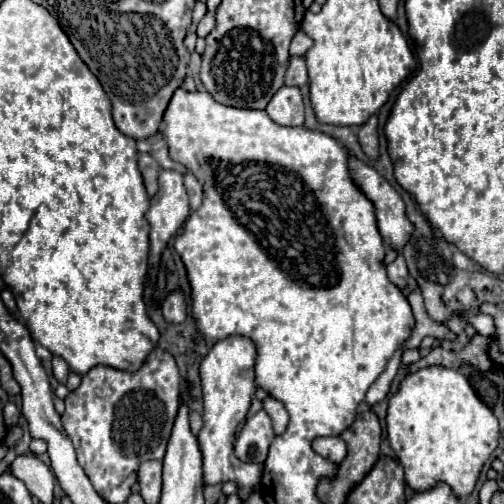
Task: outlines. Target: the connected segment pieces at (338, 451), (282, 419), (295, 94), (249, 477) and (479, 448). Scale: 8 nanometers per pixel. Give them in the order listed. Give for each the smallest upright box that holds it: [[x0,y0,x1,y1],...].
[[312,436,346,464],[264,396,290,436],[264,86,304,126],[198,336,262,502],[386,366,498,498]]

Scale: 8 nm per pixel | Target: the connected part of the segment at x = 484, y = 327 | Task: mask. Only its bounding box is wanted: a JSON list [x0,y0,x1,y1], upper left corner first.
[460,314,496,338]

